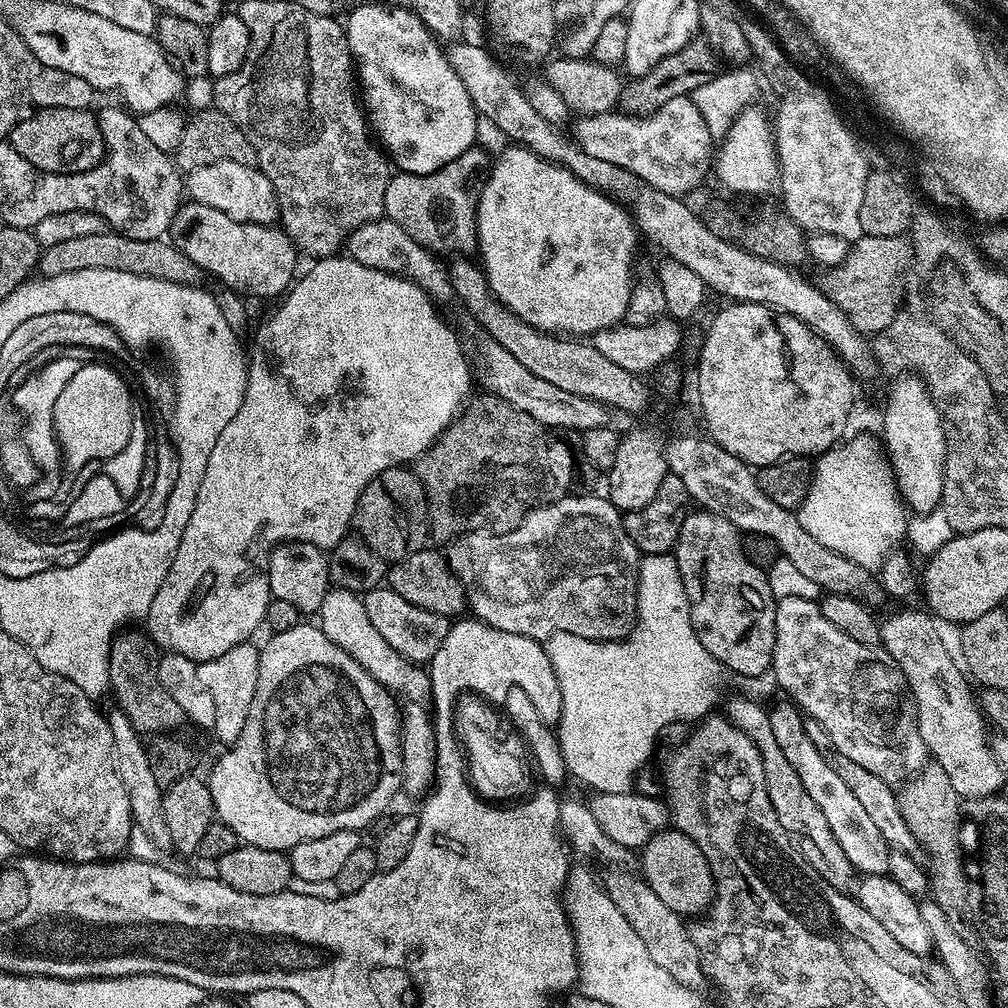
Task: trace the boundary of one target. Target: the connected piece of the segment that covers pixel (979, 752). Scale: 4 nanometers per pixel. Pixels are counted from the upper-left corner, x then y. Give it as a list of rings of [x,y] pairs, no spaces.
[[[921,610],[922,612],[896,612],[893,616],[888,616],[879,621],[878,624],[878,640],[882,645],[884,643],[883,651],[886,653],[888,659],[893,660],[897,666],[900,668],[900,673],[906,678],[908,683],[908,690],[912,693],[913,700],[916,701],[916,713],[918,714],[918,726],[920,727],[920,733],[922,734],[922,742],[926,742],[928,747],[928,755],[934,761],[935,767],[946,770],[946,778],[950,778],[950,786],[954,786],[957,796],[961,798],[975,798],[978,796],[995,796],[1001,791],[1000,788],[1006,783],[1006,777],[1003,774],[1003,770],[1000,768],[999,763],[995,760],[995,756],[992,753],[990,747],[990,736],[984,733],[984,728],[986,729],[986,721],[978,707],[977,697],[972,696],[972,692],[968,689],[968,684],[970,685],[970,680],[967,675],[962,671],[961,665],[958,663],[956,665],[956,660],[954,657],[948,653],[948,648],[944,645],[944,640],[942,637],[936,633],[936,628],[932,623],[934,623],[933,617],[929,615],[927,611]]]

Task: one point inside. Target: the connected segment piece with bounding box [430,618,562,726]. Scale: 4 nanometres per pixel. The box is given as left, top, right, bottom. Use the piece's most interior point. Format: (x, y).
(489, 662)

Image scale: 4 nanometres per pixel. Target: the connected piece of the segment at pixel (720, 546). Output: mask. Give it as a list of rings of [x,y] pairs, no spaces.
[[[689,511],[682,522],[674,555],[686,590],[692,625],[702,646],[706,646],[709,654],[719,660],[727,671],[729,668],[730,671],[744,676],[743,678],[765,675],[771,669],[774,654],[777,598],[771,593],[767,571],[749,562],[744,552],[742,532],[717,513]]]

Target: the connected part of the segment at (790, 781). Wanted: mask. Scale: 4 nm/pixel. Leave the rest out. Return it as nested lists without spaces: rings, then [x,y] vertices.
[[[741,694],[729,702],[726,716],[735,728],[745,732],[754,741],[756,748],[760,751],[760,757],[764,763],[764,777],[768,783],[770,802],[776,807],[776,813],[782,826],[788,829],[793,837],[799,838],[800,835],[804,835],[816,847],[817,854],[824,859],[825,865],[823,864],[823,867],[826,872],[826,867],[828,867],[829,873],[827,872],[826,879],[834,887],[843,889],[848,886],[844,884],[850,883],[852,876],[854,877],[852,864],[846,858],[846,854],[842,852],[842,846],[838,846],[838,842],[830,830],[830,822],[826,822],[826,814],[822,814],[822,810],[818,810],[818,802],[814,802],[814,798],[810,798],[810,794],[806,794],[806,786],[802,786],[794,766],[790,766],[790,762],[786,762],[786,754],[782,754],[782,750],[774,738],[774,732],[770,730],[769,709],[764,707],[765,705],[761,701],[753,700],[747,695]]]

